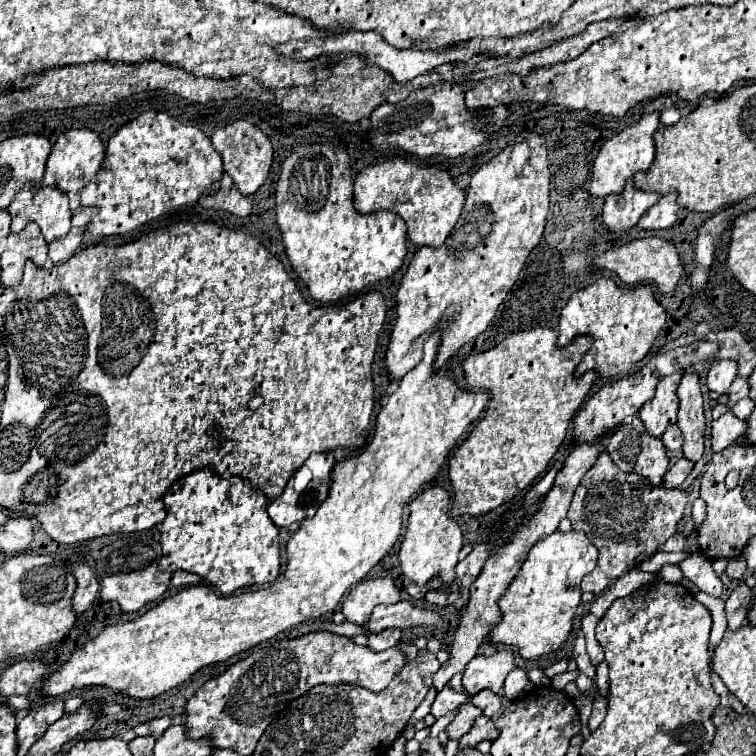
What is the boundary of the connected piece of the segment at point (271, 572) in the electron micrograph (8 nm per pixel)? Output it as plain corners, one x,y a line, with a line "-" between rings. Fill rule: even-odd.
200,468
166,490
166,520
158,526
162,570
186,570
202,576
222,594
252,584
274,582
280,574
278,528
266,514
268,498
246,478
222,478

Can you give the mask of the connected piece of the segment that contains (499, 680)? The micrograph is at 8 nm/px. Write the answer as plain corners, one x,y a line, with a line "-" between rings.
500,650
494,656
476,656
464,670
462,686
466,692
476,694
480,690
500,692
504,688
504,680
510,670
514,670
514,652

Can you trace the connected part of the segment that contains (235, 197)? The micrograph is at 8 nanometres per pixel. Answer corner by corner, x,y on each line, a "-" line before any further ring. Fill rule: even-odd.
228,174
222,176
222,182
220,182
220,190
212,196
202,196
198,200
204,208
214,208
214,210
226,210
234,216
248,216
250,214
250,198
242,196
232,178

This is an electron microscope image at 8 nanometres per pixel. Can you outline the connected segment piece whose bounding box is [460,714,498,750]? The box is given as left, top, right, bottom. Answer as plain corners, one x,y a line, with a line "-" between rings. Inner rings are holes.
482,714
476,718
474,728
460,740
460,750
476,746
480,740
494,740
494,738
498,738
498,728
494,726
494,722
490,718
486,718

